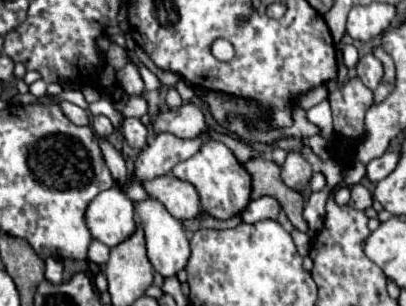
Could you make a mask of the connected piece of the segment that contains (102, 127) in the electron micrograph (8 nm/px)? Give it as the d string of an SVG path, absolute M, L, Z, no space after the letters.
M97 115L97 117L93 117L93 131L95 131L99 137L109 137L115 129L113 129L111 121L109 121L105 115Z

